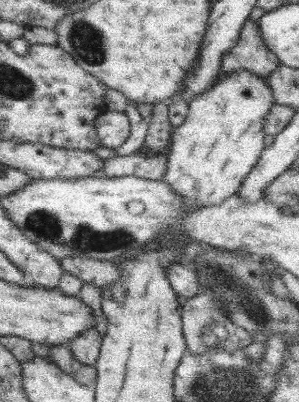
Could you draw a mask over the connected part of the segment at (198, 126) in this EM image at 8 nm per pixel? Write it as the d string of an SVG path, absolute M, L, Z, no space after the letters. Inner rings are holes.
M248 70L224 73L209 88L194 94L187 102L186 118L174 127L166 150L167 170L162 180L182 196L186 213L197 207L215 206L239 191L265 148L264 122L275 102L268 82Z

